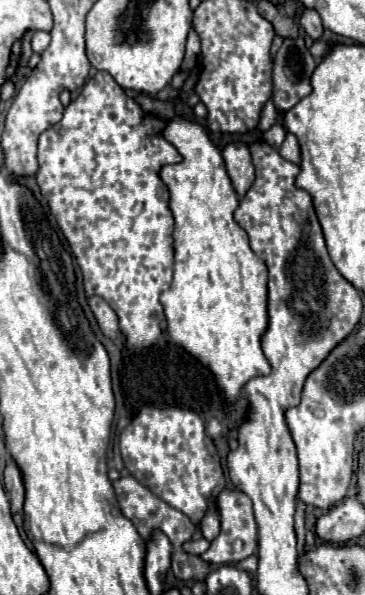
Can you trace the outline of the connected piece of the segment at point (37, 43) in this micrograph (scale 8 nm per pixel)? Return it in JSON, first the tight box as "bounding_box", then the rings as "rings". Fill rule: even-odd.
{"bounding_box":[32,30,50,52],"rings":[[[38,30],[38,32],[34,32],[34,36],[32,36],[32,50],[34,52],[44,52],[44,48],[48,48],[48,44],[50,44],[50,34],[48,32],[42,32],[42,30]]]}

